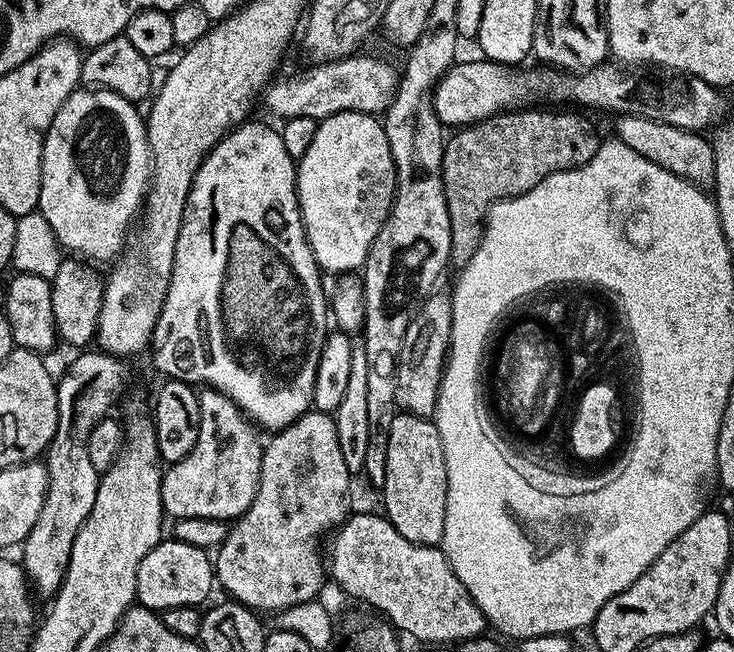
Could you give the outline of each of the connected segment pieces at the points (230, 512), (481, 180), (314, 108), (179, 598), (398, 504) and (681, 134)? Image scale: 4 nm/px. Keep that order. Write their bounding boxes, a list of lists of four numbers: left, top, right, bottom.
[[162,388,262,521],[444,110,602,269],[262,54,398,121],[136,538,214,614],[383,411,447,548],[615,114,716,190]]

